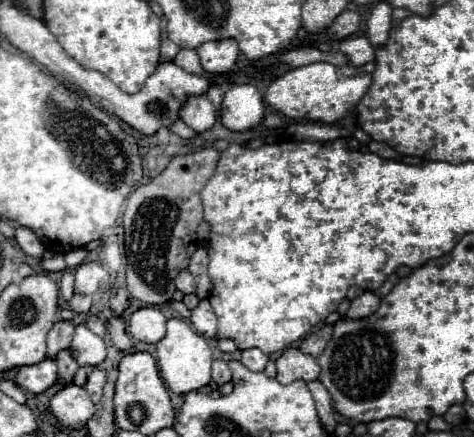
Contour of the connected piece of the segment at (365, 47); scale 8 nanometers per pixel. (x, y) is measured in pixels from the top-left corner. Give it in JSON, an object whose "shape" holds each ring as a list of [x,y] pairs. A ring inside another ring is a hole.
{"shape":[[[353,36],[353,38],[341,40],[339,50],[351,60],[351,66],[357,66],[357,68],[375,60],[375,50],[373,50],[371,42],[363,36]]]}

